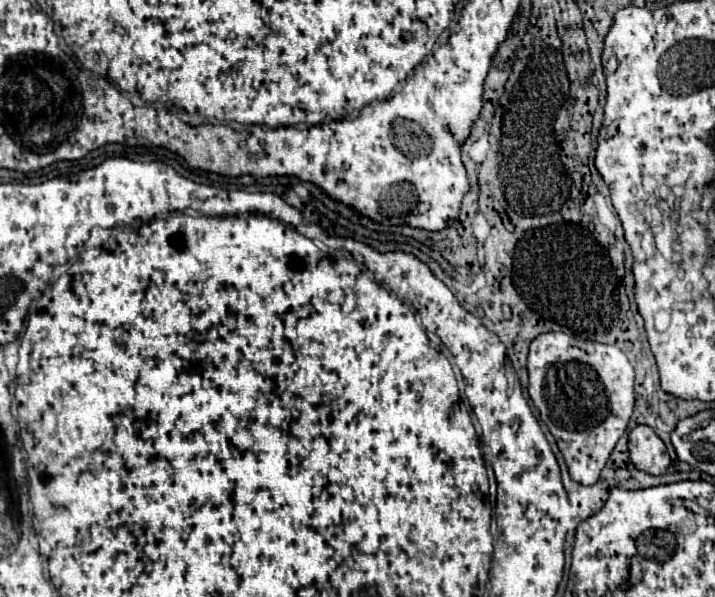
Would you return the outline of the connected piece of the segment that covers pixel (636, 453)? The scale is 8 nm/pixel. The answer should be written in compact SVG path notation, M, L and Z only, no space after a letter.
M636 426L628 438L628 450L632 464L648 474L664 474L670 466L670 458L664 442L650 426Z

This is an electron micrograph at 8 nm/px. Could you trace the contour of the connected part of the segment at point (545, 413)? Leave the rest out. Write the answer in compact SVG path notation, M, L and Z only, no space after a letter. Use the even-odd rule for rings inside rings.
M548 332L530 344L528 374L530 398L558 442L570 478L584 486L596 484L634 410L634 368L626 354L598 342L588 342L586 348L564 332Z

